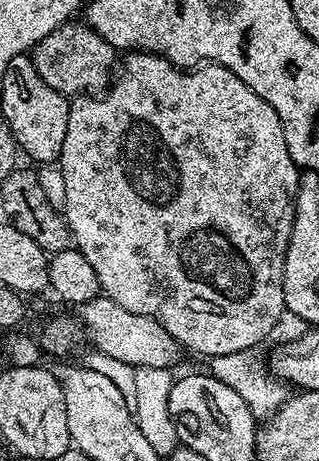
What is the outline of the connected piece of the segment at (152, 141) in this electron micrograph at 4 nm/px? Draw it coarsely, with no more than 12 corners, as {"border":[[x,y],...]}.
{"border":[[126,54],[63,218],[186,352],[286,314],[299,168],[231,69]]}

